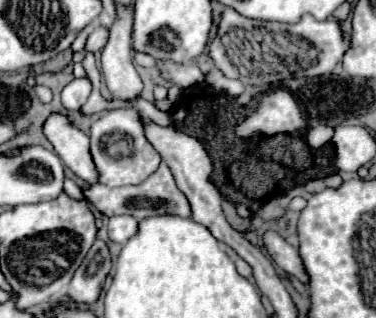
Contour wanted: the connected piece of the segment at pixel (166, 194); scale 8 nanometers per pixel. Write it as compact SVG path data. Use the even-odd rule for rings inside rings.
M161 160L159 170L155 174L151 174L143 184L109 188L109 186L103 186L103 184L97 182L97 186L81 188L81 192L95 206L95 210L99 214L103 214L103 216L129 214L129 216L135 216L137 220L147 218L147 216L155 216L155 214L175 214L175 216L183 216L183 218L189 218L191 216L189 202L187 202L185 194L175 186L175 180L171 176L169 166L165 166L165 160Z

